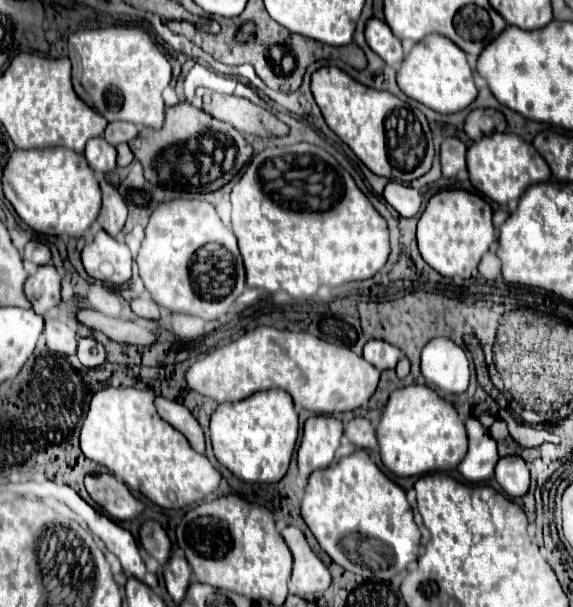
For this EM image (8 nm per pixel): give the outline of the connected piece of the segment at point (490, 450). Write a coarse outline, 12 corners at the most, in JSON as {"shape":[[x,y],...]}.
{"shape":[[476,418],[466,420],[470,448],[458,470],[468,482],[490,480],[496,442]]}

